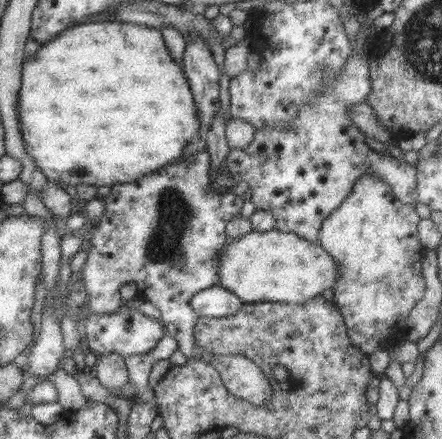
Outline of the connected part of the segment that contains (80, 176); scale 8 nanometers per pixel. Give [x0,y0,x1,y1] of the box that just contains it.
[17,22,199,186]

